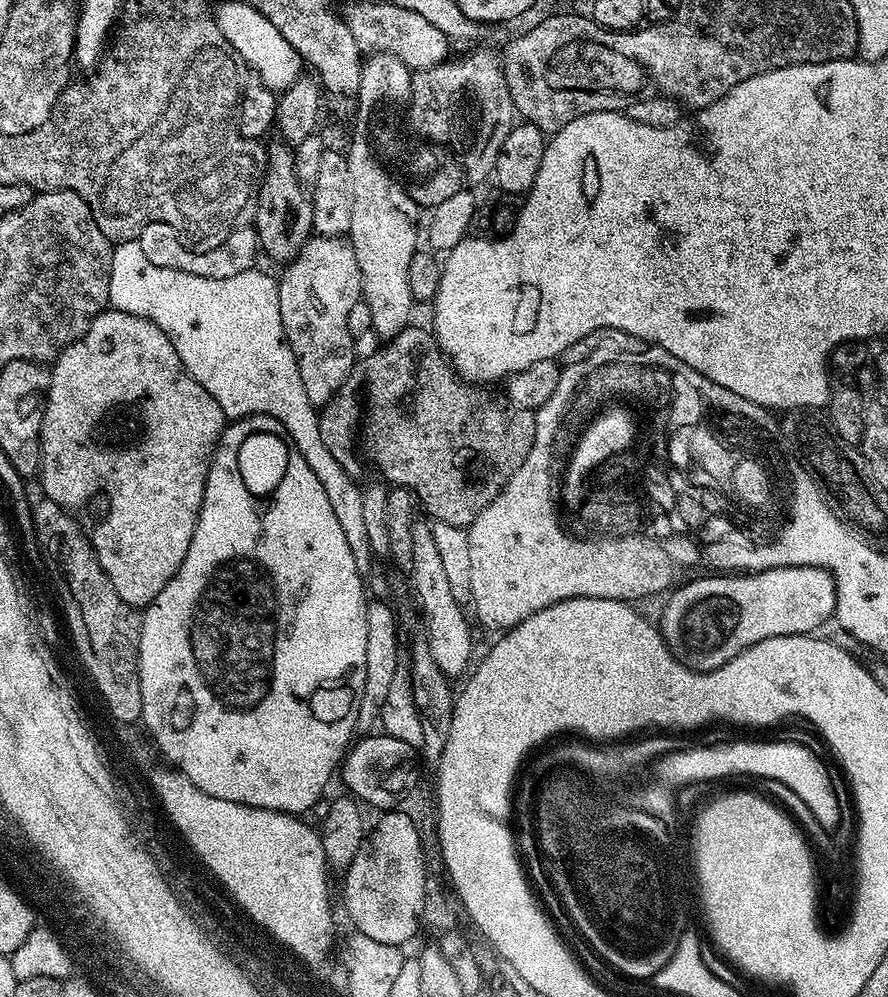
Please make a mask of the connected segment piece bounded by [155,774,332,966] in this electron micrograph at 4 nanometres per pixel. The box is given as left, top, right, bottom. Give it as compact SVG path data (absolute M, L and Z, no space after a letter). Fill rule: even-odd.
M176 774L156 776L155 781L160 792L166 795L168 811L188 833L188 840L248 905L249 913L263 921L267 935L273 941L281 940L292 951L289 953L295 954L305 965L326 963L332 952L332 900L328 897L330 865L322 850L319 831L313 825L311 828L303 824L299 815L290 812L251 808L238 802L226 802L226 798L214 798L194 782L186 782Z

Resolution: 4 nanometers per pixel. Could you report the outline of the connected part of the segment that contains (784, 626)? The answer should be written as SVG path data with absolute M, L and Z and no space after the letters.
M780 564L770 570L752 570L747 574L709 574L701 583L693 583L692 587L680 592L669 604L668 613L664 617L664 640L672 655L687 668L693 668L696 672L709 672L730 662L750 646L766 642L766 638L815 633L820 630L816 628L833 619L835 610L836 580L827 568Z

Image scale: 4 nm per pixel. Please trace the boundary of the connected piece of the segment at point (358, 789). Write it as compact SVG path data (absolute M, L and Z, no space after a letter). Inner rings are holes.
M378 732L357 739L349 747L341 763L340 779L342 778L347 787L345 789L355 799L385 812L395 809L408 790L419 781L418 766L420 767L420 756L411 741Z

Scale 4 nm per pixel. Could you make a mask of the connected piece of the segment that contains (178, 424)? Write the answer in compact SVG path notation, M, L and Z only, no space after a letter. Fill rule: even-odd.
M105 310L90 322L90 330L78 338L54 361L48 377L48 399L44 402L44 417L42 418L42 430L40 431L40 475L38 483L47 499L53 500L67 510L80 508L87 500L95 498L99 492L104 492L108 499L108 513L104 521L90 532L92 550L96 553L98 562L110 578L110 586L118 590L118 598L126 602L130 607L143 610L162 594L166 582L178 574L182 566L182 558L186 558L186 550L190 550L190 538L194 538L194 526L198 526L198 514L204 497L204 487L208 471L212 465L212 455L216 447L220 445L220 435L224 433L226 417L222 406L210 398L210 394L195 378L184 368L184 364L178 358L174 350L174 342L166 338L166 334L152 320L147 320L134 314Z

